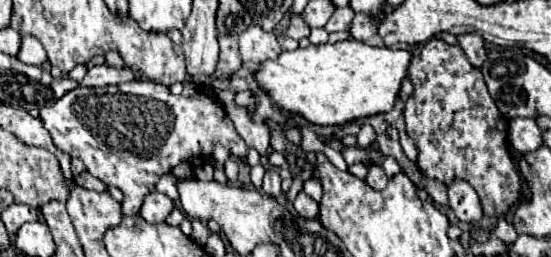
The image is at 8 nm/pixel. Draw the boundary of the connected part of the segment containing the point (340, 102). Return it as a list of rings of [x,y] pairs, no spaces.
[[[350,38],[344,42],[336,42],[336,44],[320,44],[320,46],[310,44],[308,48],[296,48],[294,52],[282,52],[276,60],[264,62],[256,70],[256,80],[260,82],[260,86],[266,88],[266,92],[270,94],[270,98],[274,100],[278,108],[302,114],[312,124],[334,126],[334,124],[348,124],[360,118],[390,112],[394,108],[402,80],[406,78],[410,58],[412,54],[408,50],[376,48],[376,46]]]

